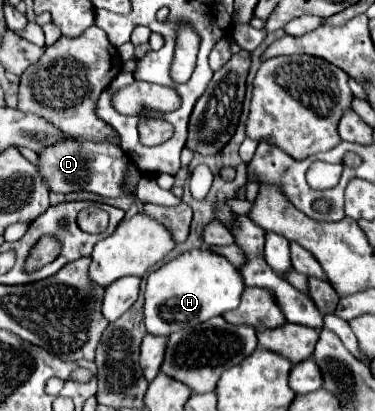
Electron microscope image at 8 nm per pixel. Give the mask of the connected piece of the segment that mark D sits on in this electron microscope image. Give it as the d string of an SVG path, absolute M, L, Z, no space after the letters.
M62 139L60 143L46 147L40 153L38 169L44 181L48 183L50 191L56 191L56 193L92 191L102 197L120 197L124 195L122 181L126 177L128 165L126 165L126 155L122 159L122 149L112 143L106 143L106 141L92 143L86 139Z

